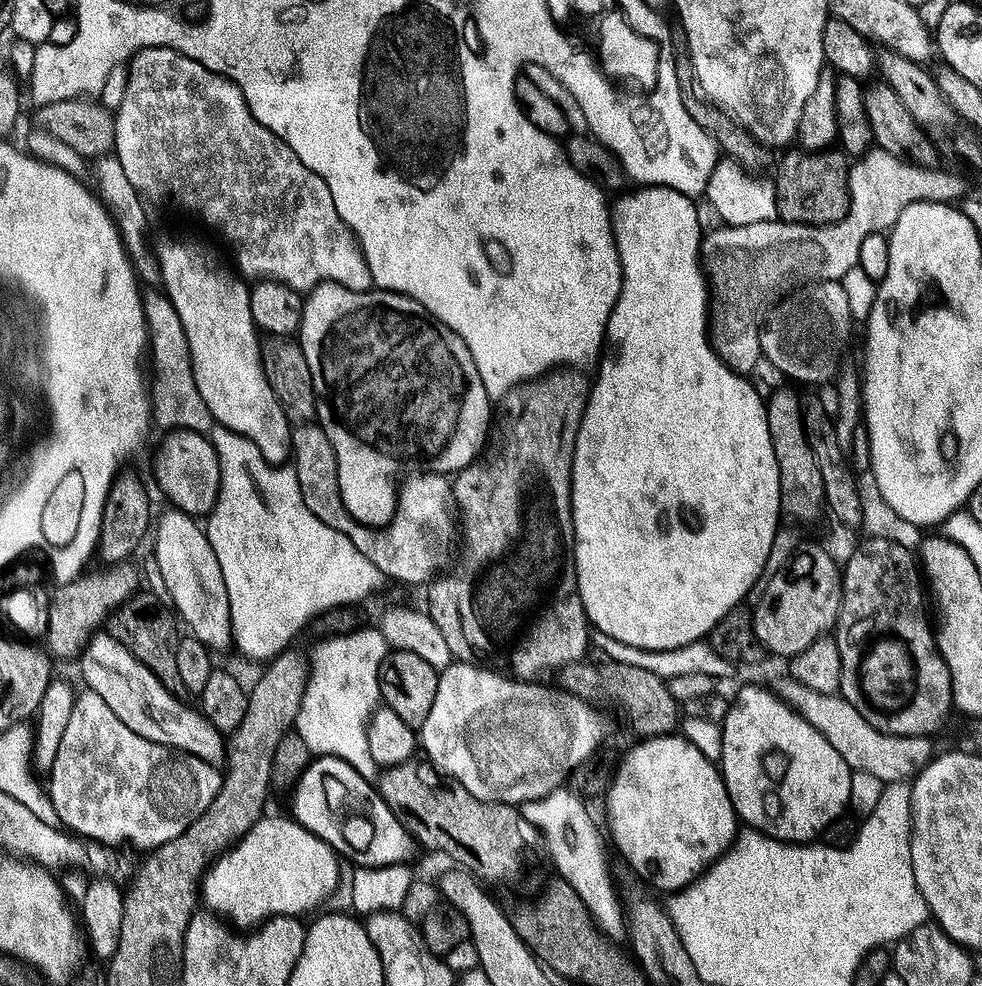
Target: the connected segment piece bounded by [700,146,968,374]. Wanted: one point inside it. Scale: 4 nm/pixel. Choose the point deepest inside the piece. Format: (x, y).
(743, 262)

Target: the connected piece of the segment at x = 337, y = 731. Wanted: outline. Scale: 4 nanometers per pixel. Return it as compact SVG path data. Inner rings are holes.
M379 627L364 628L361 632L348 632L345 636L336 636L325 644L317 646L309 655L309 677L304 691L302 706L294 730L306 743L309 755L340 757L362 777L375 779L378 766L369 750L368 723L376 711L380 699L380 670L390 649L380 633Z

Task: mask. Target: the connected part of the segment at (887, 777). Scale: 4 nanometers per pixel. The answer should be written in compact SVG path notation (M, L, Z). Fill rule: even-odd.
M785 678L774 685L774 691L781 700L797 712L814 730L818 730L842 754L849 768L857 772L874 774L874 778L884 781L885 785L900 781L911 781L917 772L921 772L928 761L933 759L934 744L926 736L891 736L866 722L850 702L846 702L839 694L822 694L818 690L810 690L810 686L802 686L802 682Z

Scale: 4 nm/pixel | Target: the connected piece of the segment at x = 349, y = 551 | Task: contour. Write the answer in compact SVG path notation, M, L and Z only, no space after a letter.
M213 427L210 439L218 454L220 489L216 505L212 507L212 511L206 517L206 535L214 550L214 558L218 558L218 566L222 566L222 582L226 582L226 594L230 600L234 648L248 660L268 662L291 645L288 643L311 622L312 616L318 615L319 612L328 612L331 608L340 608L343 604L356 604L359 600L366 599L380 583L385 583L386 578L378 570L378 566L374 566L374 562L370 562L370 558L366 558L366 554L362 554L362 550L358 550L358 546L354 546L354 542L350 542L350 538L346 538L346 534L326 526L326 522L322 522L322 518L314 518L314 514L310 514L310 506L306 506L306 502L302 498L302 490L298 486L295 467L276 467L268 464L266 459L262 458L262 450L258 450L258 446L254 446L254 442L250 442L248 436L232 432L229 428Z

